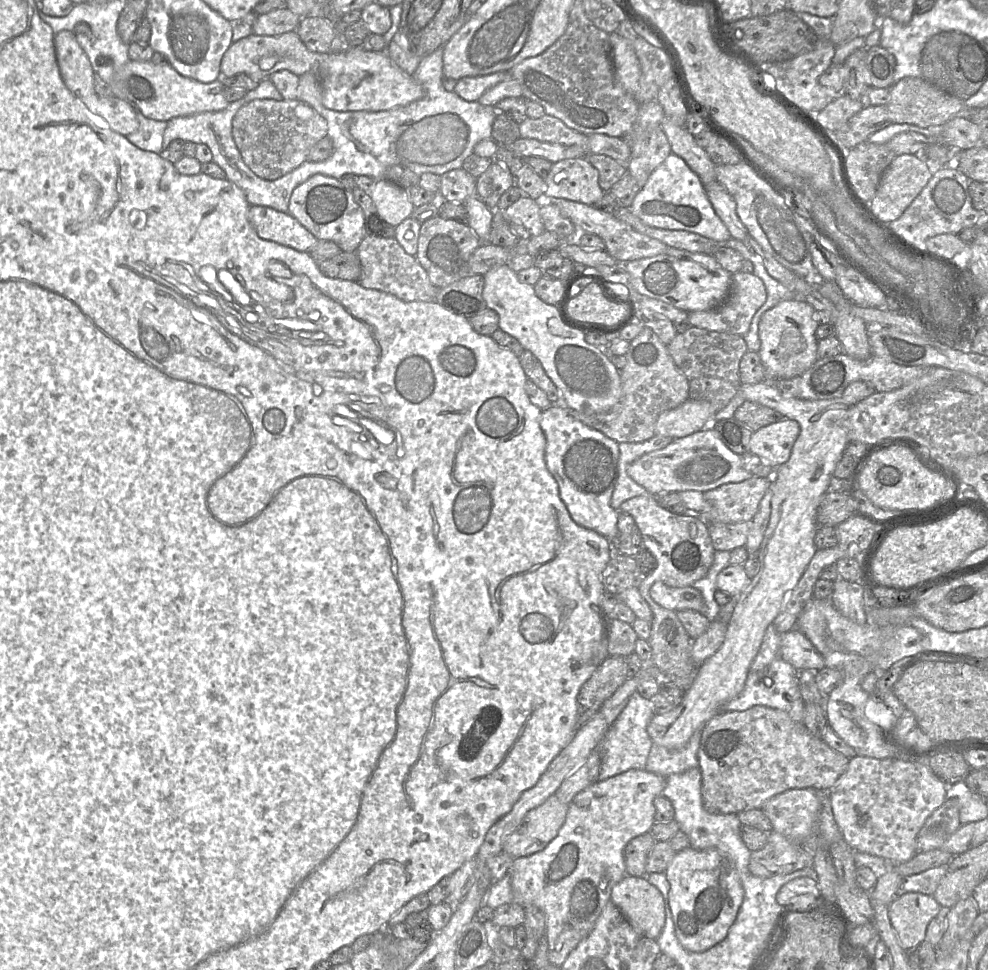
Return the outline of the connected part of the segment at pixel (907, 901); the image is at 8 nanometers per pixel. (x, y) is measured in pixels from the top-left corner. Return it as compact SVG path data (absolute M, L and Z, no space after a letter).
M920 892L896 896L889 905L888 916L899 944L906 951L921 944L930 922L943 910L933 896Z

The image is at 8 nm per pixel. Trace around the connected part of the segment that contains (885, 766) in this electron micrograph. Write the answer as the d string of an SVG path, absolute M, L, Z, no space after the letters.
M856 755L850 759L847 769L827 794L835 823L853 850L903 863L918 852L917 835L928 817L949 798L949 786L932 771L926 761Z

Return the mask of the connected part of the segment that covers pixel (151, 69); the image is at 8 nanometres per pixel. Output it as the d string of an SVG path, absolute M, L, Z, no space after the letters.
M129 60L114 70L114 81L124 93L125 100L145 117L169 121L179 116L190 116L204 112L224 110L229 102L225 98L225 84L222 77L209 83L202 83L179 74L167 61Z

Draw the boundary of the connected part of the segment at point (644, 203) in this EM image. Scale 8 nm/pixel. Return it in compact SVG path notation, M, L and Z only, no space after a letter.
M673 152L651 173L635 196L630 211L648 226L685 230L718 242L726 242L732 237L709 201L700 177Z

